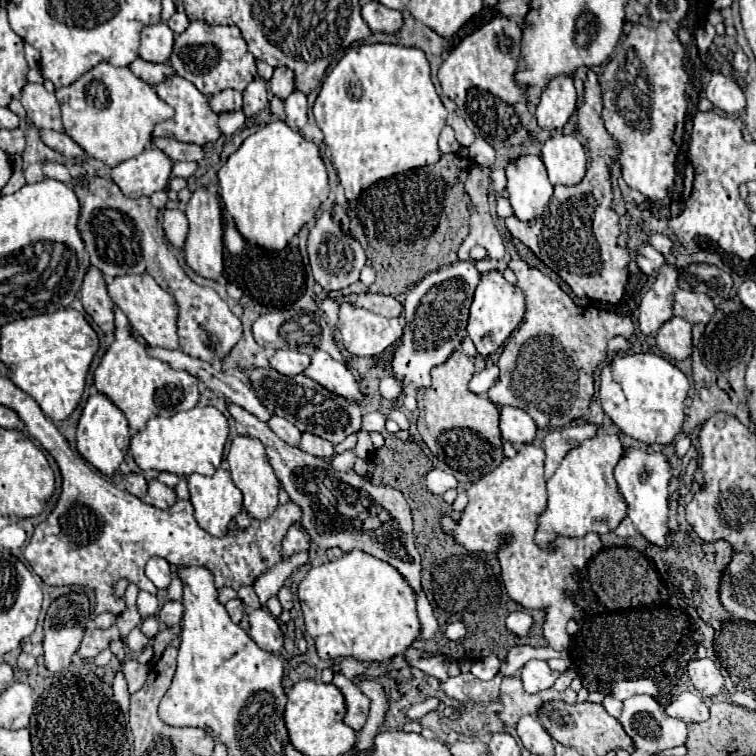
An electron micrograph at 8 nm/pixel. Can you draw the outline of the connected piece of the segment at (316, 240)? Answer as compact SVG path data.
M323 212L317 218L317 224L313 226L313 230L309 232L309 240L307 240L307 248L309 248L309 260L311 260L311 268L313 268L313 276L315 280L323 286L325 292L329 290L345 290L349 288L353 282L359 280L359 272L367 262L365 250L361 248L361 244L347 236L331 218L329 212Z

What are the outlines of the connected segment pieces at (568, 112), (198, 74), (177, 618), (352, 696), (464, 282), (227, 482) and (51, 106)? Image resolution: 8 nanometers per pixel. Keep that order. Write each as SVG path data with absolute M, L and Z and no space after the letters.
M555 76L553 80L549 80L549 84L541 92L539 104L535 106L537 124L545 130L561 130L575 112L575 98L577 98L577 94L575 94L575 86L573 86L571 76Z
M191 22L189 28L183 34L175 36L173 54L171 54L171 66L177 70L179 76L183 76L189 82L193 82L205 96L219 94L219 92L223 92L227 88L243 92L245 86L257 76L255 58L247 50L247 44L245 44L239 28L237 26L211 26L211 24L205 24L205 22Z
M167 602L161 610L159 610L159 620L165 622L167 626L175 626L179 624L183 618L183 602Z
M339 664L331 666L335 678L333 684L345 694L347 700L347 714L345 714L345 724L349 724L355 732L359 732L365 726L367 714L369 714L369 698L355 686L353 680L345 678L339 670Z
M471 260L455 262L447 268L429 272L405 298L405 330L401 344L393 354L393 376L401 386L429 388L431 368L443 364L455 350L459 350L463 338L467 336L467 318L473 302L473 292L479 282L479 272Z
M219 468L213 476L191 474L189 492L197 522L211 536L225 536L229 522L243 510L241 490L223 468Z
M27 84L21 94L21 104L25 106L29 118L39 130L57 130L61 132L61 108L55 94L47 92L43 84Z

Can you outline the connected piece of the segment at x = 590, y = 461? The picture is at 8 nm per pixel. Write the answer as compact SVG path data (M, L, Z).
M603 424L595 438L585 440L565 456L553 478L547 482L547 508L537 520L535 540L541 550L551 550L553 540L559 536L581 538L589 532L607 534L621 524L627 516L627 504L621 500L617 480L613 476L621 452L619 428L613 424Z

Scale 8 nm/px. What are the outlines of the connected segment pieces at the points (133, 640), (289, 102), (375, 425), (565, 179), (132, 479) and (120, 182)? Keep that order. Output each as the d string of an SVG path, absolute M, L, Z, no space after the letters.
M139 628L131 630L129 636L127 636L127 646L129 646L131 650L135 650L135 652L141 652L141 650L147 646L147 642L149 642L149 638L147 638Z
M295 90L285 100L285 112L287 112L287 124L293 130L301 130L307 124L307 96L299 90Z
M365 412L363 420L361 420L361 430L367 432L385 432L385 418L381 416L381 412Z
M573 134L551 136L543 144L541 158L553 186L557 184L573 186L579 184L585 176L585 166L587 166L585 148Z
M127 474L123 476L123 486L137 498L143 498L147 492L147 480L141 474Z
M149 148L135 158L117 164L111 172L113 182L123 190L125 196L151 196L157 190L165 190L171 178L173 160L157 148Z

